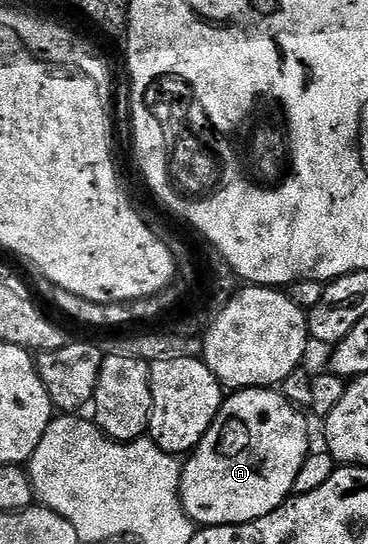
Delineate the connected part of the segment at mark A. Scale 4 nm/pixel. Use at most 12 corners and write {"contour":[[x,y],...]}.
{"contour":[[272,388],[222,399],[188,453],[194,525],[255,522],[294,495],[306,413]]}

